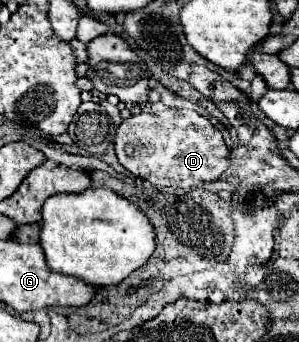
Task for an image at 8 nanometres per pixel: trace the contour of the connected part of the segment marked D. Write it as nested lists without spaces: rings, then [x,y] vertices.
[[[192,109],[144,111],[124,119],[114,137],[118,161],[132,175],[156,187],[192,189],[206,181],[216,181],[228,169],[228,147],[220,131]]]

